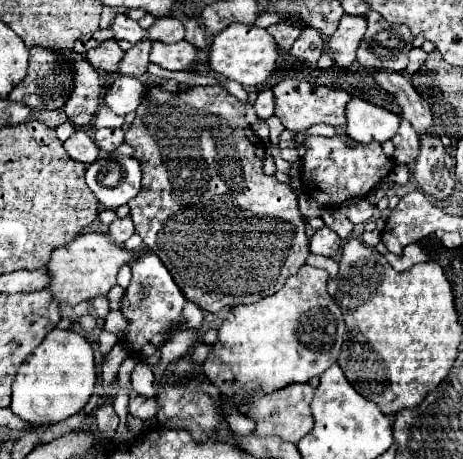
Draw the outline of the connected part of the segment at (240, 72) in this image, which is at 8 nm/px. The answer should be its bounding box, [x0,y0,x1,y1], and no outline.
[208,23,278,87]

